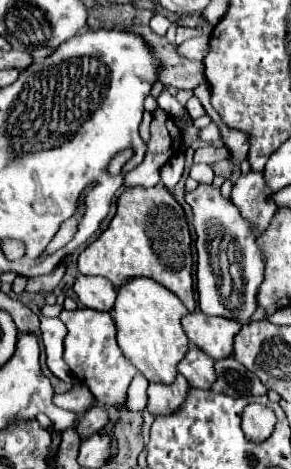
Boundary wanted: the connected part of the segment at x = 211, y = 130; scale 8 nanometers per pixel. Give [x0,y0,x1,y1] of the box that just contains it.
[200,122,220,142]

